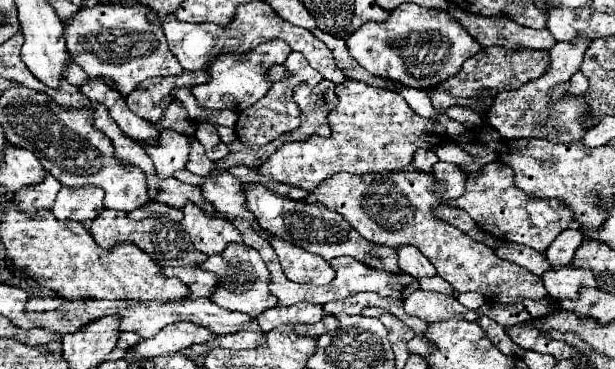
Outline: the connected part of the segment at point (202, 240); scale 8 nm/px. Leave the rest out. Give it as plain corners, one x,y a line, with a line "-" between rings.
187,204
183,208
183,214
185,214
185,218
181,220
181,226
191,236
193,244
199,252
213,256
213,254
221,254
227,248
227,244
231,244
231,242
243,244
241,232
237,232
237,228
233,228
233,224
229,220
209,218
195,204

